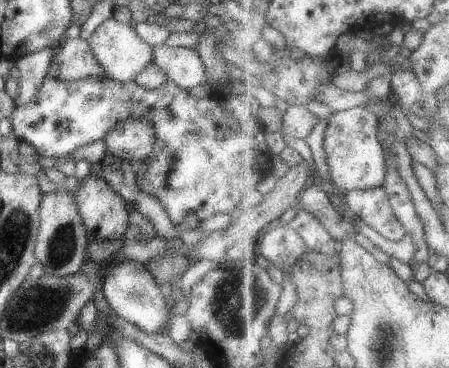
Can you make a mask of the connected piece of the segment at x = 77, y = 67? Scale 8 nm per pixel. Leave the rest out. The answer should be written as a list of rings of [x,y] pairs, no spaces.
[[[80,37],[67,39],[59,50],[58,60],[48,72],[48,77],[75,81],[88,77],[107,78],[106,71],[90,50],[89,44]]]

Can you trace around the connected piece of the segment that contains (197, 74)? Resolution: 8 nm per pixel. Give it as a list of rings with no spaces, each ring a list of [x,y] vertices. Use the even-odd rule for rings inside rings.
[[[158,45],[152,49],[153,62],[180,88],[190,91],[204,80],[209,80],[200,55],[187,47]]]

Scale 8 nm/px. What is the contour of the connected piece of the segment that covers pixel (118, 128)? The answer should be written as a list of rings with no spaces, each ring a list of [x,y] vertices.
[[[126,119],[116,123],[103,139],[108,153],[137,165],[152,152],[155,128],[146,119]]]

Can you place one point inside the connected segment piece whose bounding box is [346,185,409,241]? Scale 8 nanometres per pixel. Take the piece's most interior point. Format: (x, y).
(374, 206)

